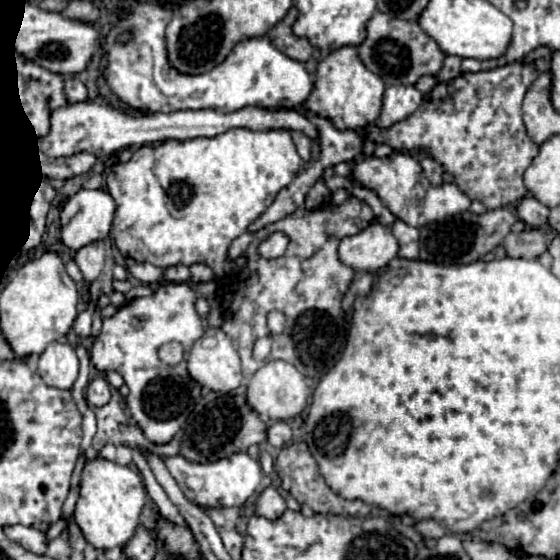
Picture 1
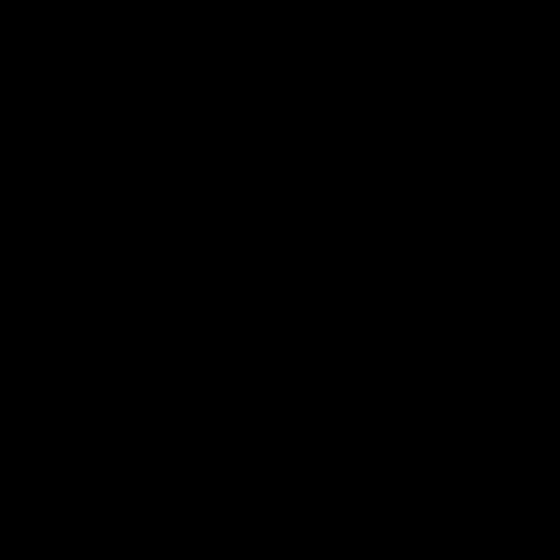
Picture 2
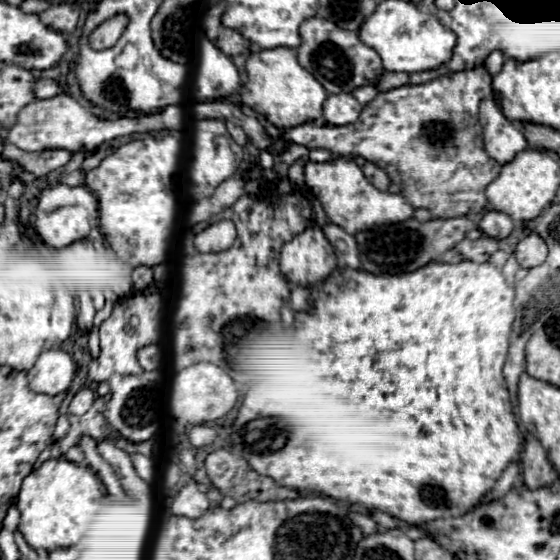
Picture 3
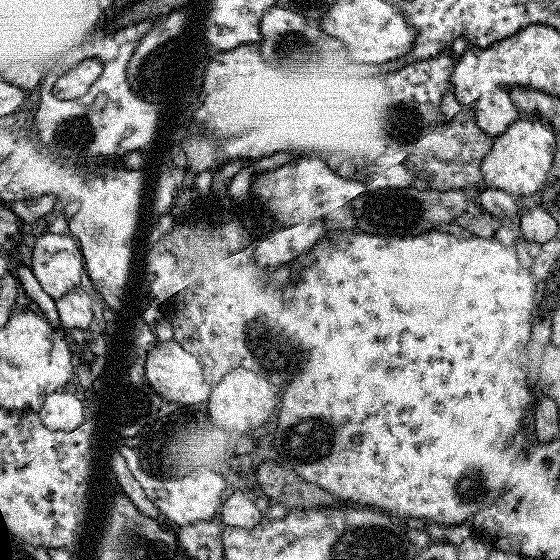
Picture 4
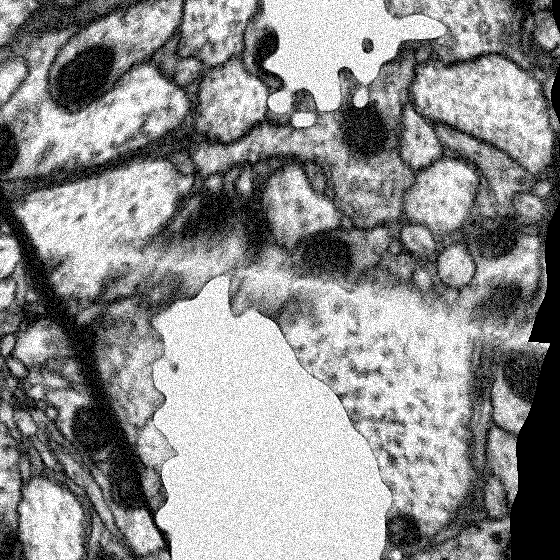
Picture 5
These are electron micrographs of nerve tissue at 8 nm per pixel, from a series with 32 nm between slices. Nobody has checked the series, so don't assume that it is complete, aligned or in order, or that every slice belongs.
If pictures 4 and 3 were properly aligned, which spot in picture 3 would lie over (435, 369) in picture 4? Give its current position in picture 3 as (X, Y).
(421, 396)

